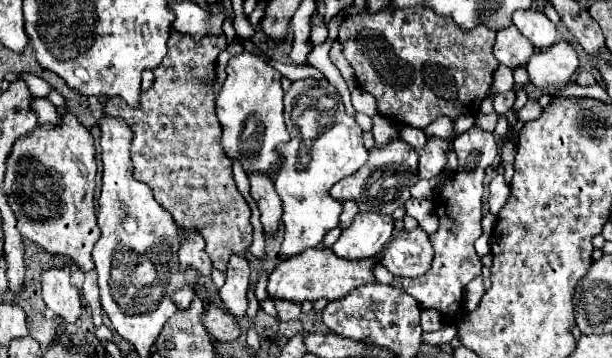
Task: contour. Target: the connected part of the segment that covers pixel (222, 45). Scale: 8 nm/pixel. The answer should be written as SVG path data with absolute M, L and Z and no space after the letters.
M171 32L167 48L169 48L169 50L167 50L165 60L159 64L159 68L155 68L155 70L153 70L153 74L155 74L155 82L153 82L153 86L151 86L147 92L143 92L143 94L141 94L139 106L131 108L129 104L123 104L123 100L119 100L119 98L111 98L111 100L107 100L107 102L99 102L99 98L95 98L95 96L93 96L93 98L87 98L87 108L89 108L89 112L93 114L93 118L97 120L97 124L99 124L99 120L101 120L101 116L103 116L103 114L105 114L105 116L111 116L111 118L123 118L123 120L129 124L129 128L133 130L133 142L131 142L131 162L133 162L133 176L135 176L135 180L145 182L145 184L153 190L155 200L157 200L157 202L159 202L165 210L169 210L169 212L171 212L171 216L173 216L175 224L177 224L177 226L179 226L179 230L181 230L181 236L183 236L187 230L191 230L191 228L193 228L193 230L197 230L197 232L203 236L203 240L205 240L205 252L209 254L209 258L211 258L211 262L213 262L213 268L217 268L219 272L223 272L223 274L225 274L225 270L227 270L227 262L229 262L229 256L231 256L231 254L245 256L247 248L251 246L251 222L249 222L251 212L249 212L249 206L247 206L245 198L241 196L241 192L239 192L239 190L237 190L237 186L235 186L233 172L231 172L231 160L223 154L223 150L221 150L221 146L219 146L221 126L219 126L217 116L215 116L215 92L213 92L215 62L217 62L219 52L227 48L227 40L225 40L225 34L223 34L223 38L221 38L221 36L207 36L207 40L199 40L199 42L195 42L193 38L189 38L189 36L185 36L185 34Z

